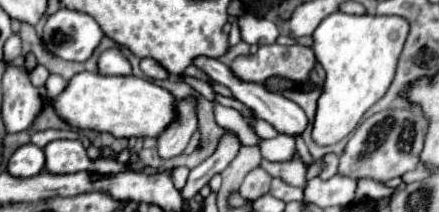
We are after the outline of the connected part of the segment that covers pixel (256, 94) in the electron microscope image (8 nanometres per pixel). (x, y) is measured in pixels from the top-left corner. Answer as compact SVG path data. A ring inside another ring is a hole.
M196 58L194 64L196 64L198 68L202 68L212 80L216 80L216 82L228 86L228 88L232 90L234 98L238 98L244 106L248 106L250 110L254 110L258 118L270 122L280 134L302 134L302 130L306 128L308 118L306 118L304 110L302 110L298 104L294 104L292 100L284 98L280 92L270 92L264 84L258 84L258 82L246 82L246 80L238 78L226 64L222 64L220 60L214 60L214 58Z

